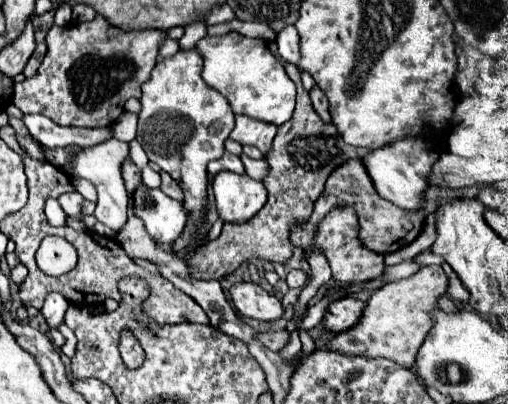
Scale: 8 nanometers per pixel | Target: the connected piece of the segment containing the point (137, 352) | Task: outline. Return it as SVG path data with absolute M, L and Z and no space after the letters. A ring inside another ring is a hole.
M122 330L118 350L120 350L120 356L128 368L140 368L142 366L144 352L142 352L142 346L138 344L138 338L130 330Z

